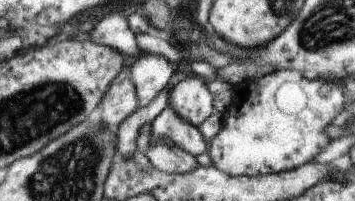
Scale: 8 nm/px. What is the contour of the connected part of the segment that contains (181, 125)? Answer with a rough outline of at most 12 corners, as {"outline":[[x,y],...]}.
{"outline":[[171,104],[152,122],[153,140],[169,137],[195,156],[210,152],[199,127]]}

